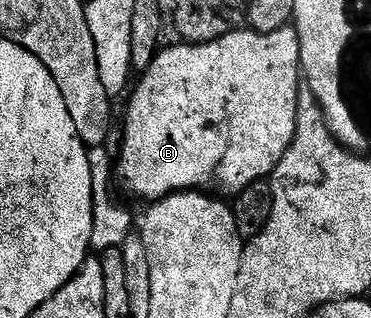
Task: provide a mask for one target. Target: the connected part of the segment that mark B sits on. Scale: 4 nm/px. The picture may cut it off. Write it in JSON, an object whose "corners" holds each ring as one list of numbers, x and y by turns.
{"corners":[[290,27,271,31,270,33,255,33,252,31,234,31,222,38,215,39,214,42,203,43,202,45,191,45,176,43,168,49,162,48,156,59,140,74,141,82,137,86,132,86,129,97,129,110,125,113,125,134,121,137,121,162,115,165,115,173,125,184,125,189,133,197,142,197,145,203,161,201,164,197,170,197,173,193,183,193,186,191,205,191,212,183,216,192,229,193,235,195,243,191,256,181,266,180,272,174,273,169,283,159,287,147,295,139,295,115,297,114,297,92,301,90,303,84,303,74,301,72,301,40,296,28]]}

